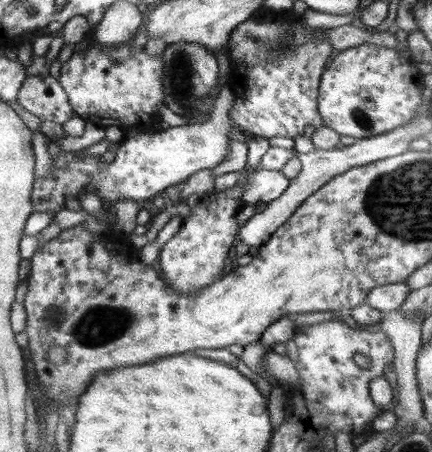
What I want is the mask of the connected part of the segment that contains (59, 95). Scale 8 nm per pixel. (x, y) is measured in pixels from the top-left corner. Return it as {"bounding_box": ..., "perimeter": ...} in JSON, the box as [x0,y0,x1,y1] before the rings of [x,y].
{"bounding_box":[17,75,75,125],"perimeter":[[[51,75],[27,77],[20,87],[17,102],[42,122],[63,125],[75,115],[67,94]]]}

